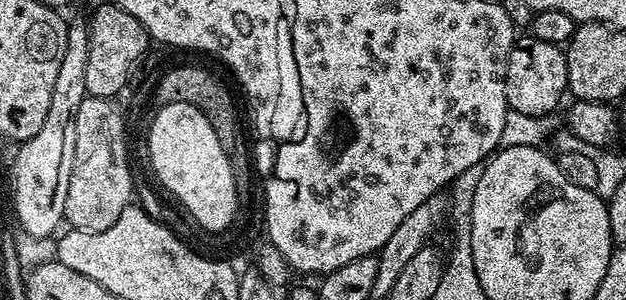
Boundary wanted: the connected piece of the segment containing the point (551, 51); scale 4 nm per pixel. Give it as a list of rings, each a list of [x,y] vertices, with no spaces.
[[[533,37],[519,38],[506,58],[506,106],[516,113],[555,114],[562,94],[567,94],[567,81],[566,52],[559,44]]]

